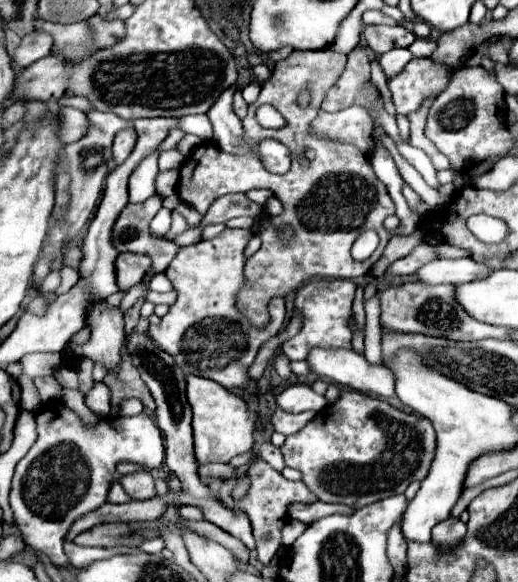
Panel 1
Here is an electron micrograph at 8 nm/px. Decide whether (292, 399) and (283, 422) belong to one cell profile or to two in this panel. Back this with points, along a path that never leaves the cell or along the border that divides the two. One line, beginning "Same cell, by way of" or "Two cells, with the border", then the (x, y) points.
Two cells, with the border (277, 408), (281, 408), (283, 411), (286, 411), (287, 413), (294, 414), (303, 413), (305, 411), (317, 412)

